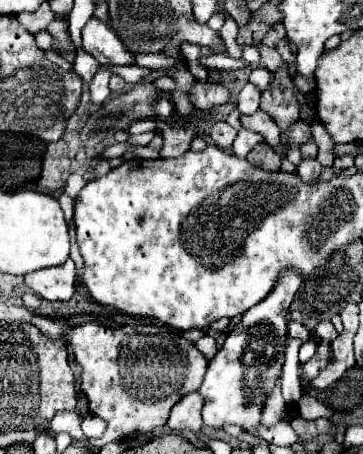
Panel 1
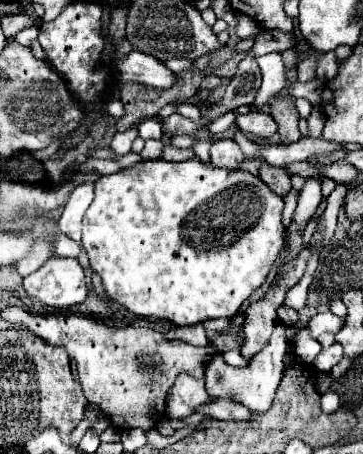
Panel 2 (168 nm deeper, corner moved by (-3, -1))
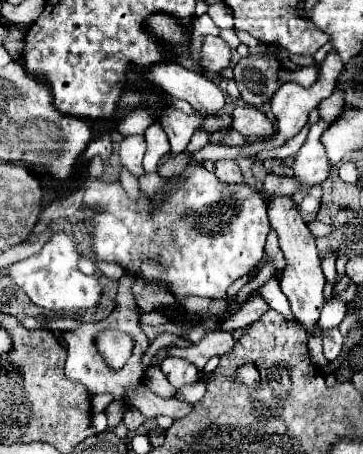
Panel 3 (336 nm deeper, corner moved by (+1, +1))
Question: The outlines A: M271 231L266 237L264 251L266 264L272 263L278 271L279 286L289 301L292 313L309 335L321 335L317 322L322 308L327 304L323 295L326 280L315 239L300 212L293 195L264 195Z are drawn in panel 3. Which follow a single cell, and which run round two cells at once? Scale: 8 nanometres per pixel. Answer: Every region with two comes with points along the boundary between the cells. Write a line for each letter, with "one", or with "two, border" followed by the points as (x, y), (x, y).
A: two, border (271, 228), (276, 232), (278, 246), (285, 260), (285, 266), (279, 275)

